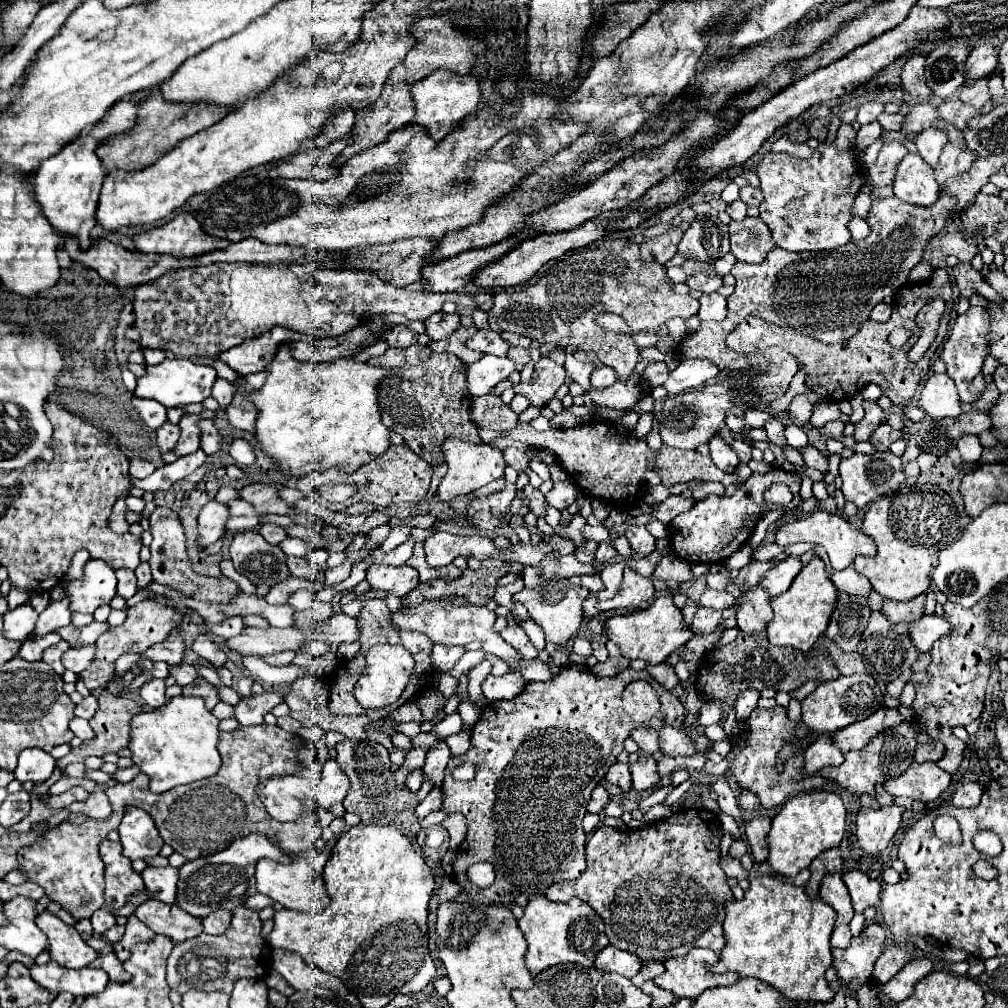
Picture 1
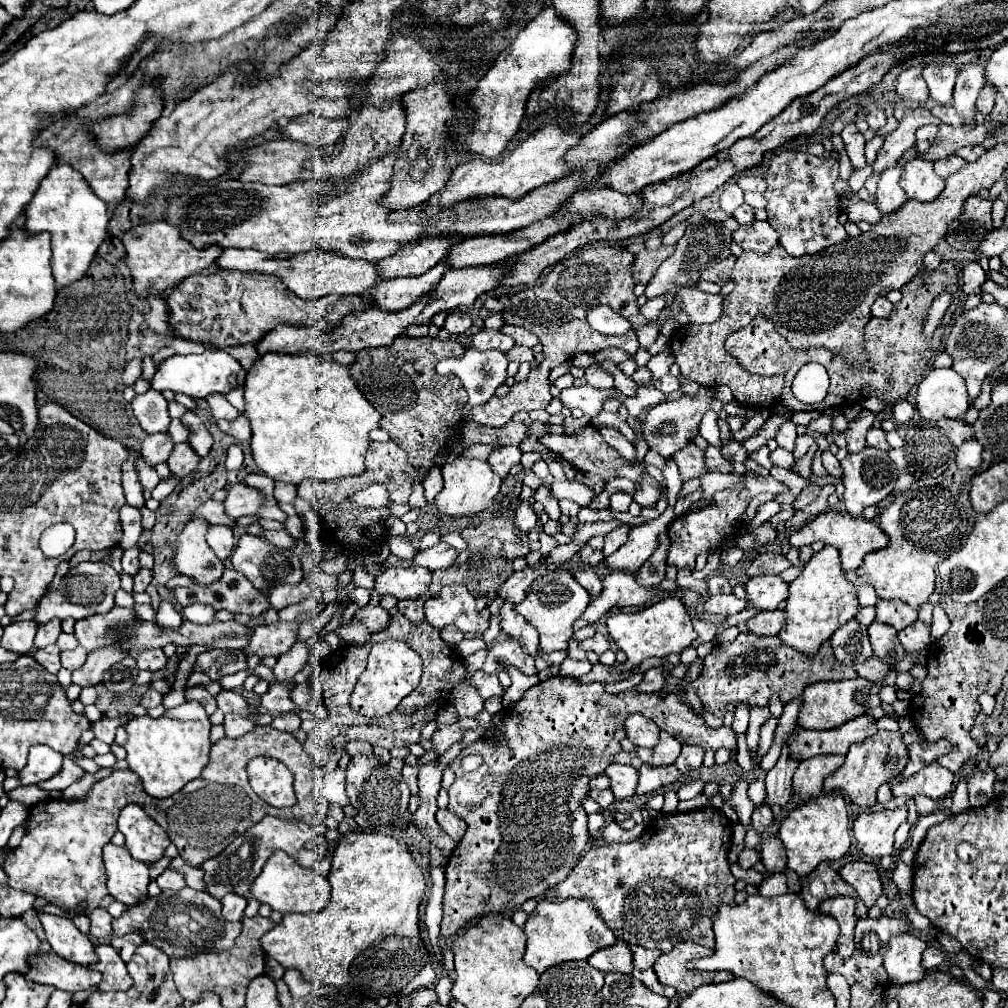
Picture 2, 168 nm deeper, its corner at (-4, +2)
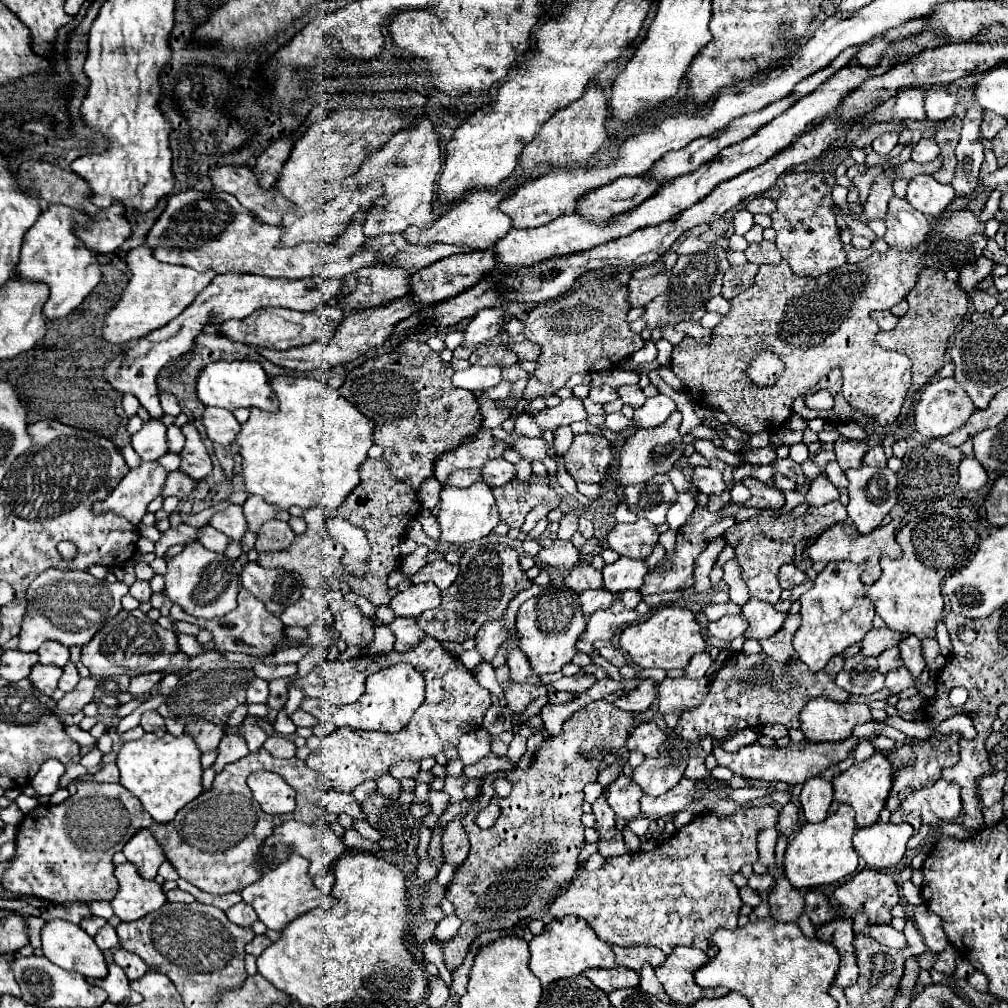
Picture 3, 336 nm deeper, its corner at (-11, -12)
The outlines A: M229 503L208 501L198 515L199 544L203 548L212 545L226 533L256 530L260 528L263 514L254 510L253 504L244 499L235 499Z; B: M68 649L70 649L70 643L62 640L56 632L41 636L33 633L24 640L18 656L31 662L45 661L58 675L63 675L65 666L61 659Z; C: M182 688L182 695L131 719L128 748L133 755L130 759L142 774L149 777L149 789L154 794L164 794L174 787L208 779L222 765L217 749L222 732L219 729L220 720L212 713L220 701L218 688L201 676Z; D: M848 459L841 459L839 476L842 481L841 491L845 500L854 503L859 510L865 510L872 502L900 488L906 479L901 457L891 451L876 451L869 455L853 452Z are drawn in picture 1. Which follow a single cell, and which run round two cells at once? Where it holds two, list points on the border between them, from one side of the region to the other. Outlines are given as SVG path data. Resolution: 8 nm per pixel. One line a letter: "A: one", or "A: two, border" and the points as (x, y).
A: two, border (226, 503), (228, 516), (226, 518), (225, 530), (227, 532)
B: two, border (62, 640), (51, 645), (42, 654), (42, 660)
C: two, border (182, 694), (200, 697), (211, 710)
D: one

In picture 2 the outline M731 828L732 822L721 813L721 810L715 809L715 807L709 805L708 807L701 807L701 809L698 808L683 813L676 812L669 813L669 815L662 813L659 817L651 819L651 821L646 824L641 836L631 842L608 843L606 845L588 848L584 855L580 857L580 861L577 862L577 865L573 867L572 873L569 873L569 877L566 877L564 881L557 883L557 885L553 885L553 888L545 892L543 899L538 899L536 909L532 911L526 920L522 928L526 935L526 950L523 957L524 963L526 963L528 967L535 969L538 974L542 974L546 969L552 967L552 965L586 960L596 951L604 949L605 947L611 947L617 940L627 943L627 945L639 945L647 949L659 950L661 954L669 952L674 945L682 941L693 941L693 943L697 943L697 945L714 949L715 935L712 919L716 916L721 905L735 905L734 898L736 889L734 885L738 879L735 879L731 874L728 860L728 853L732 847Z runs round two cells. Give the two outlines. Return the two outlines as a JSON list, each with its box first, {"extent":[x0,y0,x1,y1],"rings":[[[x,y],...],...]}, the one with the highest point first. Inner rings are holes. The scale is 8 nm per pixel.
[{"extent":[544,805,735,952],"rings":[[[709,805],[683,813],[662,813],[646,824],[638,839],[624,843],[608,843],[588,848],[564,881],[553,885],[544,897],[550,902],[567,899],[587,900],[607,924],[617,940],[627,945],[669,952],[682,941],[715,948],[713,917],[721,905],[735,905],[735,882],[731,874],[728,853],[732,847],[732,822]]]},{"extent":[522,897,617,974],"rings":[[[545,897],[538,899],[536,909],[529,915],[522,929],[526,935],[523,961],[538,974],[552,965],[586,960],[596,951],[617,942],[615,934],[601,916],[583,899],[570,898],[560,902],[550,902]]]}]

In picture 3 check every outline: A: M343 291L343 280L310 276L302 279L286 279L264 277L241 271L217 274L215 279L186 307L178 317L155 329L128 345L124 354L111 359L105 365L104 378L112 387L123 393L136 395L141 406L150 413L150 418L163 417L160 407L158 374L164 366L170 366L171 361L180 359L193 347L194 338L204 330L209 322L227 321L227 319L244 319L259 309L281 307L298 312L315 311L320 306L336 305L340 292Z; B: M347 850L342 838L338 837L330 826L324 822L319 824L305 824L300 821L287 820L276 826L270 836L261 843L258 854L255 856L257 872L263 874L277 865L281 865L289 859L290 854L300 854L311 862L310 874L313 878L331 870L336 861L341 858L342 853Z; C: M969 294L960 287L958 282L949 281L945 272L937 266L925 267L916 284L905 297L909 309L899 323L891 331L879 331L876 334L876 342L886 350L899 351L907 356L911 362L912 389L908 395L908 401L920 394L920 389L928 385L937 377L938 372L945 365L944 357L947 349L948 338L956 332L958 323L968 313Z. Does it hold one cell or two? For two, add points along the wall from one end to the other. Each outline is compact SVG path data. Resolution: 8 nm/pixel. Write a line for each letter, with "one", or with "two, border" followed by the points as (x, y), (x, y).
A: one
B: one
C: one

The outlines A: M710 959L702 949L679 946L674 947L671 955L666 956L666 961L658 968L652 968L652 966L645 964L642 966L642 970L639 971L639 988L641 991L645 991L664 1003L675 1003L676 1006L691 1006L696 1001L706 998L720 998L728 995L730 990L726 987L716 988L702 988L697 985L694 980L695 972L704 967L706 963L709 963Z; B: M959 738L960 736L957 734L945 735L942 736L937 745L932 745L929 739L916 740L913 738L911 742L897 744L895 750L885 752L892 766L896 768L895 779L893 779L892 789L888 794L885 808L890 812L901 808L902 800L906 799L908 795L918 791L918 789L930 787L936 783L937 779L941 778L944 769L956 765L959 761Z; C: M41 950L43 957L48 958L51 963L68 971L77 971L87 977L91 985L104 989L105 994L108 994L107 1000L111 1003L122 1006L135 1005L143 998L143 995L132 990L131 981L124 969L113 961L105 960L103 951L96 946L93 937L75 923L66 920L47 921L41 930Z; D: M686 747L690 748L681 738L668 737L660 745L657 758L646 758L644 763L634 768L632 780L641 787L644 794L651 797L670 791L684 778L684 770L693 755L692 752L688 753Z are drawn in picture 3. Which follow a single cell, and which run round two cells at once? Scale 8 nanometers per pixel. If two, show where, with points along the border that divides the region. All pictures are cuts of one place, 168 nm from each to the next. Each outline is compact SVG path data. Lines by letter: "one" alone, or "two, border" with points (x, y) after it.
A: two, border (655, 968), (655, 977), (673, 1002)
B: one
C: two, border (108, 961), (106, 964), (106, 974), (100, 978), (90, 977), (88, 979)
D: one

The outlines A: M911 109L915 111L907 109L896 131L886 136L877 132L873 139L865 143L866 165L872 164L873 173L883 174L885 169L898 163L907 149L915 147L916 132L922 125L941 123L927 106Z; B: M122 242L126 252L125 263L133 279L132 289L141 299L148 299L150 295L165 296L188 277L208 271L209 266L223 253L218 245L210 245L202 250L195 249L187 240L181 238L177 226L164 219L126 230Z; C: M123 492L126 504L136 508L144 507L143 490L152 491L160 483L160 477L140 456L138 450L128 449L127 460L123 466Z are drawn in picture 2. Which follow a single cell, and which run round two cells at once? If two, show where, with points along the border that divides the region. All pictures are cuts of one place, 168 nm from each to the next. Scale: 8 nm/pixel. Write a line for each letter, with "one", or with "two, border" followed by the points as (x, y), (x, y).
A: two, border (886, 136), (875, 155), (873, 163)
B: one
C: two, border (139, 455), (135, 461), (135, 467), (140, 484), (144, 488)

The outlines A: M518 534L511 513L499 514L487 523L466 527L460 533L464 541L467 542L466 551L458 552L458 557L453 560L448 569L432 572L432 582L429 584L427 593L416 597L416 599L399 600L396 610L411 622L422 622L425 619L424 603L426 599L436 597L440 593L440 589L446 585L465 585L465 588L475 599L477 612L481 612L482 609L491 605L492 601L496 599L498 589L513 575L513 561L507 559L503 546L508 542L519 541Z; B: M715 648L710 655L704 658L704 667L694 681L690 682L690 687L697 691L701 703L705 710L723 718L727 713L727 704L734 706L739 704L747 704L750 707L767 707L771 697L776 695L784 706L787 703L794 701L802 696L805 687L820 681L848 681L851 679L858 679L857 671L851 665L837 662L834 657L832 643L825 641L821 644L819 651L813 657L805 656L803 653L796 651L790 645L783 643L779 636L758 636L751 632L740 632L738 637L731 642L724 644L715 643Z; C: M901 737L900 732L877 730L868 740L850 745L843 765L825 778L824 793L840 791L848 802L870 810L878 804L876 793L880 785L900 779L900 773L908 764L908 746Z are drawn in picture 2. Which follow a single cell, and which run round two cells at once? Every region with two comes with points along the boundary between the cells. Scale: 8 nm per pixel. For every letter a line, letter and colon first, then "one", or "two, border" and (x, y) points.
A: one
B: one
C: one

